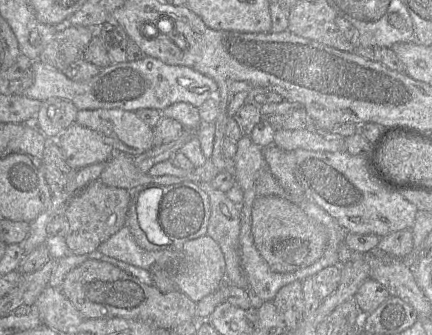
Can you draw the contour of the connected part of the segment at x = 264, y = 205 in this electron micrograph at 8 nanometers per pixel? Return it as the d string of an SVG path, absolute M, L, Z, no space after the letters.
M257 196L252 206L251 233L256 248L270 269L277 273L290 273L316 262L323 254L327 236L325 228L318 225L297 204L278 196Z

